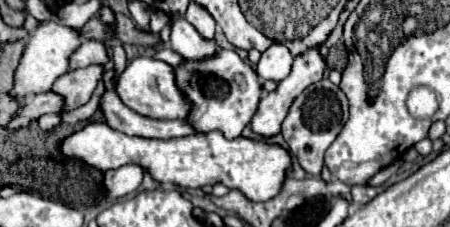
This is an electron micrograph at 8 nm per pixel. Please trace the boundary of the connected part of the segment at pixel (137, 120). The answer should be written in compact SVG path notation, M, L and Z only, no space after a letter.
M112 70L104 76L106 92L102 94L102 100L100 100L100 108L110 128L124 132L128 136L158 138L158 140L170 140L170 138L196 134L192 124L188 124L186 120L154 120L148 116L140 116L138 112L132 112L110 88L110 80L112 80Z

